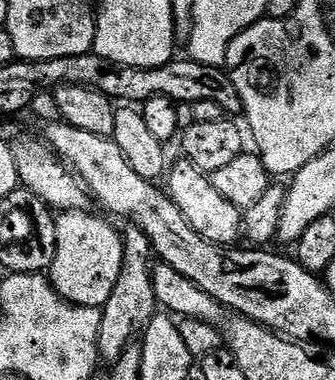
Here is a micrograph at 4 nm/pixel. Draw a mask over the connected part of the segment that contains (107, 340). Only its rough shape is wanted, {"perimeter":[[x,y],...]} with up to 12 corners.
{"perimeter":[[124,246],[98,355],[117,363],[157,313],[153,248]]}

